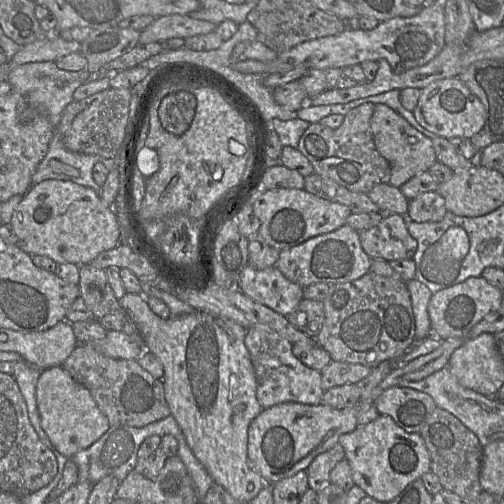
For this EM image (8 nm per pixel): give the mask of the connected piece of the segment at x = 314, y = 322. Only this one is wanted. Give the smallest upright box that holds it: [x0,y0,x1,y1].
[285,298,325,338]

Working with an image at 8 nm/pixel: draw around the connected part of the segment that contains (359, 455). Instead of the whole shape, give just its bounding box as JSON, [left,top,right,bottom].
[338,414,430,502]

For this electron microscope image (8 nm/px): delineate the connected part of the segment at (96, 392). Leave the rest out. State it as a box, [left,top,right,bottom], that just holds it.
[61,344,170,428]

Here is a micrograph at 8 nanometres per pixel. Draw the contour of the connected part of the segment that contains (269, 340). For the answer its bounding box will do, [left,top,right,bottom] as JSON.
[244,325,324,409]

